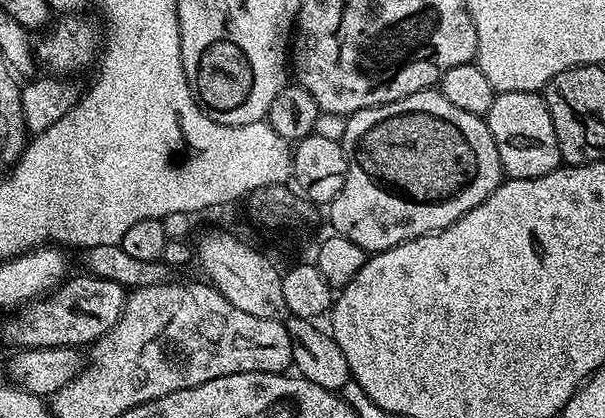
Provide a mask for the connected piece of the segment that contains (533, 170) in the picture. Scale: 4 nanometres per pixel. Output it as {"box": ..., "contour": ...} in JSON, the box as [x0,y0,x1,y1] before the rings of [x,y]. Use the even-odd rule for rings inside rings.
{"box":[484,91,562,179],"contour":[[[512,91],[497,94],[484,120],[496,143],[502,171],[507,178],[532,179],[559,168],[562,152],[556,139],[556,127],[552,127],[552,115],[541,92]]]}

